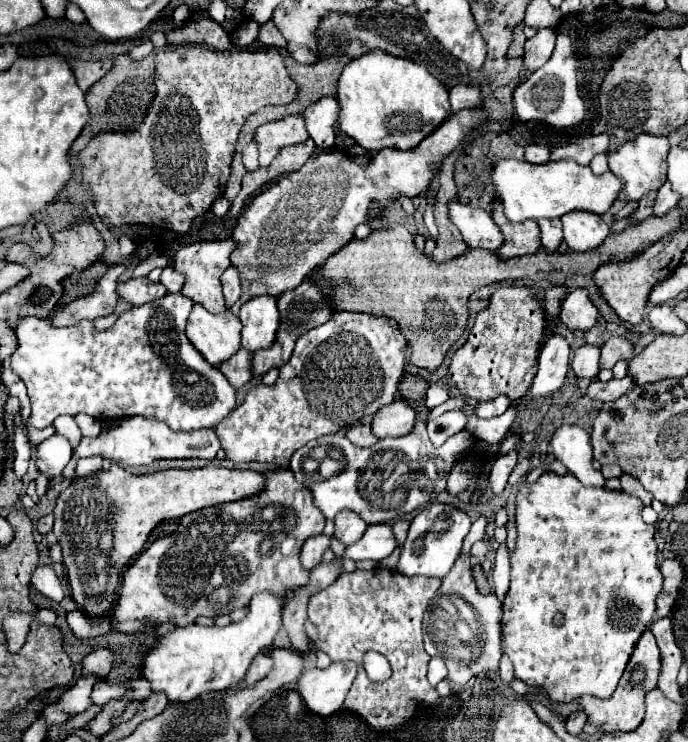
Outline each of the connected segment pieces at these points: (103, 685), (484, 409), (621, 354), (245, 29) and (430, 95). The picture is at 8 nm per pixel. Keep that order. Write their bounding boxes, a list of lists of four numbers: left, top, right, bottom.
[[92,681,122,705],[474,395,510,419],[600,337,632,369],[232,21,260,47],[338,51,450,153]]

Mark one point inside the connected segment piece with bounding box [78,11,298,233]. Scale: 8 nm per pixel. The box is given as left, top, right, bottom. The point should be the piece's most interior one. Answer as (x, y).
(172, 169)

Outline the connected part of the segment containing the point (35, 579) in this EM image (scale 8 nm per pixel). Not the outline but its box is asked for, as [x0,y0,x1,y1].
[32,567,64,603]

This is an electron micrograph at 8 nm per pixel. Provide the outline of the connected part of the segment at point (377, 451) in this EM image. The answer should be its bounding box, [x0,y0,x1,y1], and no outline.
[290,419,476,525]

